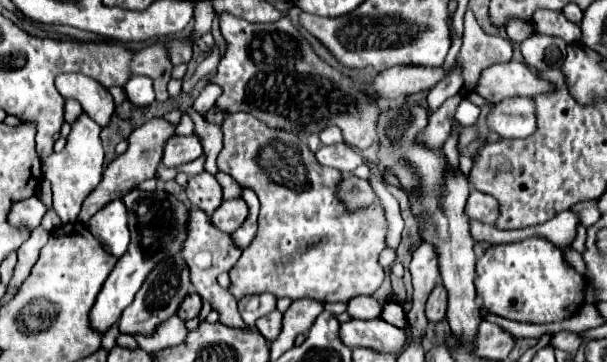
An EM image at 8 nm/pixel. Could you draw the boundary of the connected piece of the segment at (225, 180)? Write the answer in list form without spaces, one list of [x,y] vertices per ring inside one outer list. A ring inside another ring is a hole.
[[[218,172],[216,178],[218,178],[218,182],[220,182],[222,190],[224,190],[224,198],[226,198],[226,200],[230,200],[230,198],[242,198],[242,188],[240,188],[228,174]]]

